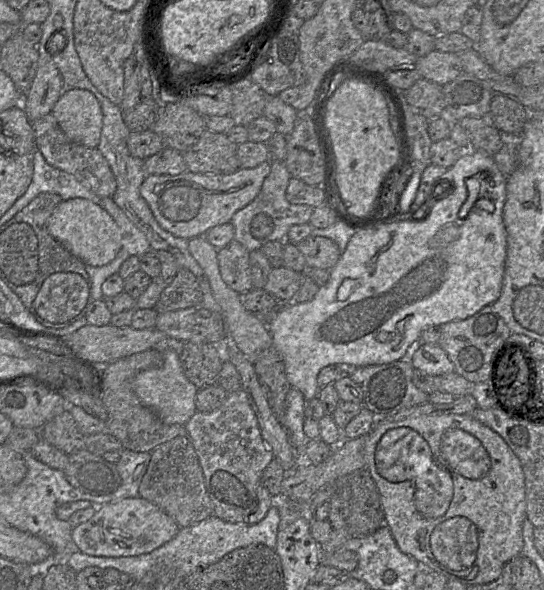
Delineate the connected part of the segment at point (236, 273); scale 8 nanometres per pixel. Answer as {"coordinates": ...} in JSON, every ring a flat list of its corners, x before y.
{"coordinates":[[236,240,218,251,218,263,223,281,237,293,253,289,249,263,250,252]]}

